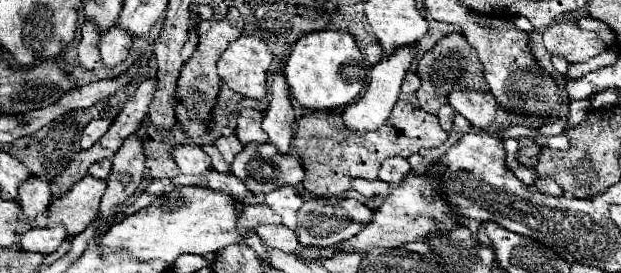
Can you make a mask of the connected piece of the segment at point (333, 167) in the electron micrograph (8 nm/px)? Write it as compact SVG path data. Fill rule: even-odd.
M397 101L385 125L365 135L353 135L353 133L349 135L349 131L343 129L343 121L339 113L317 111L313 115L303 115L297 121L293 149L303 159L303 167L305 167L305 177L301 185L317 197L331 197L349 191L351 179L355 177L363 177L371 181L377 179L379 165L385 159L389 157L407 159L419 149L439 147L441 143L447 141L447 137L449 133L441 129L439 119L435 115L429 115L413 107L409 101Z

